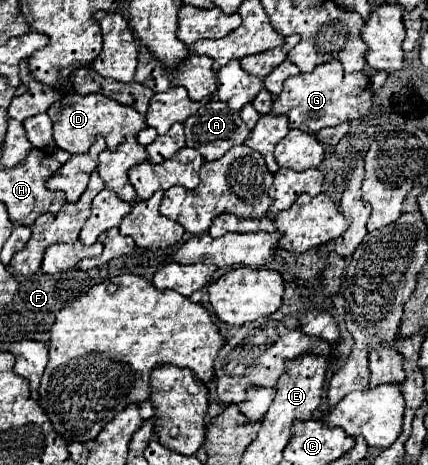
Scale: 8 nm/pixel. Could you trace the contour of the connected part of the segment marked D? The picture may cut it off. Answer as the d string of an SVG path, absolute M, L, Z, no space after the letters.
M70 93L52 105L48 109L48 115L54 123L56 145L68 153L86 153L90 149L90 145L94 143L96 135L106 137L108 149L114 151L128 135L136 137L146 127L144 115L140 115L136 109L116 103L100 93L90 93L90 95Z

